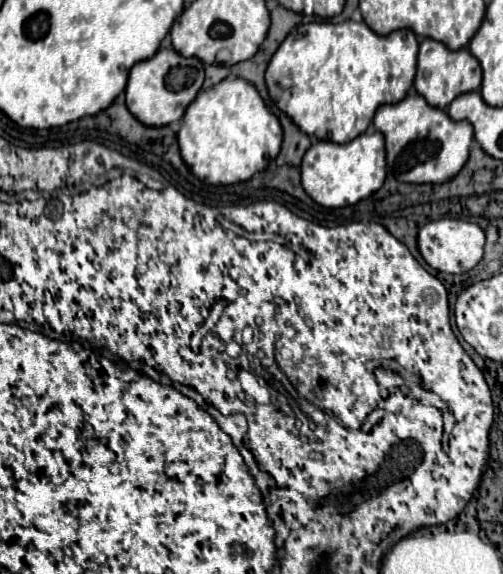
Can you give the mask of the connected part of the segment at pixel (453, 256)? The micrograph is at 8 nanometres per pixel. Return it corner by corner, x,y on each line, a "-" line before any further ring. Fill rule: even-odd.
451,216
430,221
419,230
421,256
425,258
425,262
431,268
435,268
439,272
447,272
447,274
463,274
463,272
475,268
483,260
485,242
485,233
477,224

